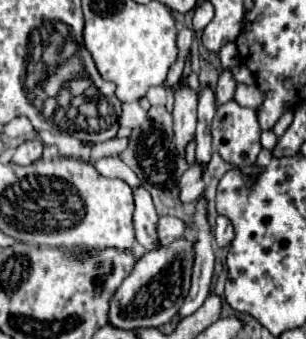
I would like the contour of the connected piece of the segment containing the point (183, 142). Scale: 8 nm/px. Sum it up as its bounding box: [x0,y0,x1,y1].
[173,88,197,156]

